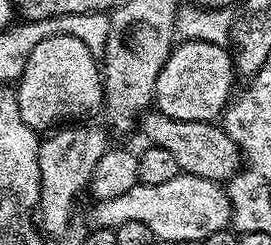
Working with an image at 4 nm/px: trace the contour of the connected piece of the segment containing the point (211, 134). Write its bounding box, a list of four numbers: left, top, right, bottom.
[141,109,241,181]

